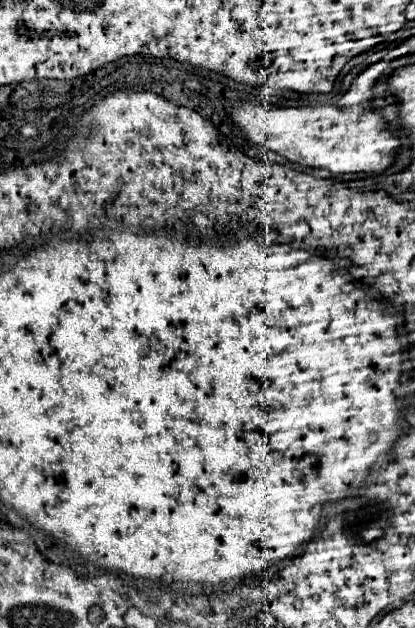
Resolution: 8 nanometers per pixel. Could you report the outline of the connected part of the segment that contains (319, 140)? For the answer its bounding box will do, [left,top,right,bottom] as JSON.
[225,62,399,174]

